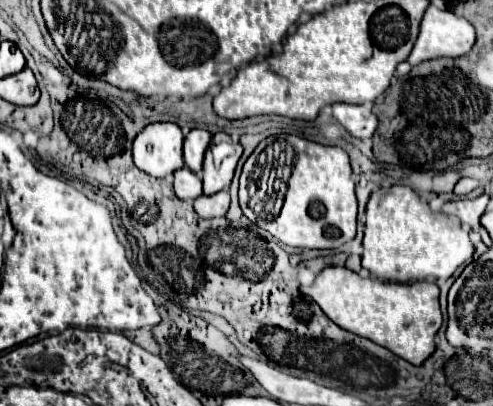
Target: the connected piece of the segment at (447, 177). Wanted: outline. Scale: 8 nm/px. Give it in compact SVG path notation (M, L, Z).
M447 170L440 172L434 177L437 191L439 193L450 193L453 191L461 175L458 170Z

